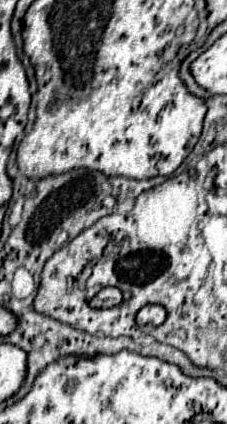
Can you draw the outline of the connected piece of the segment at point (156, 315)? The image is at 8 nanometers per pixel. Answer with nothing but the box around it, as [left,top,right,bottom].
[137,304,165,326]

